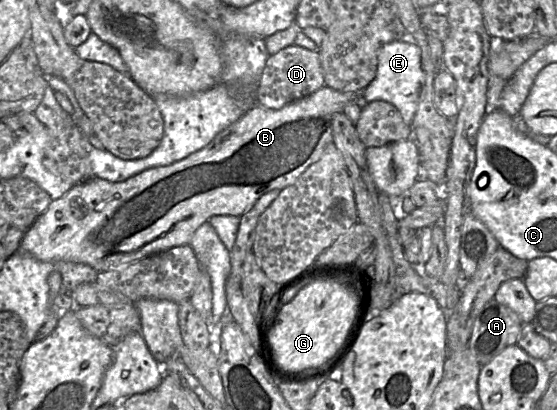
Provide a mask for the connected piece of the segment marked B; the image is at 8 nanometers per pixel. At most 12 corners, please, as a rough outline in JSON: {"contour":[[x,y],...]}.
{"contour":[[360,92],[255,104],[208,145],[75,184],[19,251],[97,272],[293,185]]}

